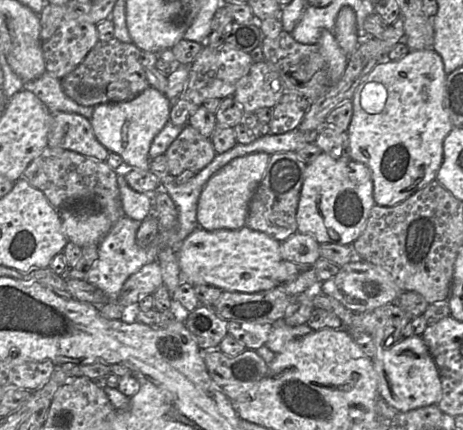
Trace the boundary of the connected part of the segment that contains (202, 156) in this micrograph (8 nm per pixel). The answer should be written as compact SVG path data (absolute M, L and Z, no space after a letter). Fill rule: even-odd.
M186 124L165 152L168 173L178 176L185 170L199 172L216 156L210 138Z

